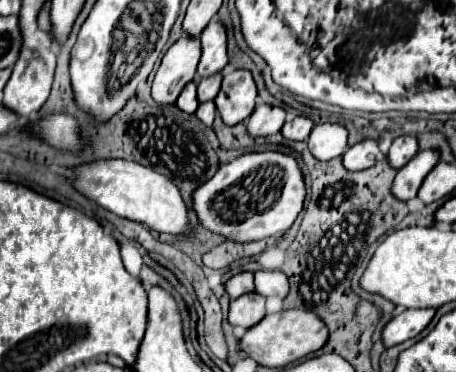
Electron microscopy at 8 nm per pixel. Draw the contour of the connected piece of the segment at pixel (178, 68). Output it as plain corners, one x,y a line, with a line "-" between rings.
179,38
163,56
153,80
153,98
159,104
175,104
187,82
195,78
201,58
201,44
197,38

